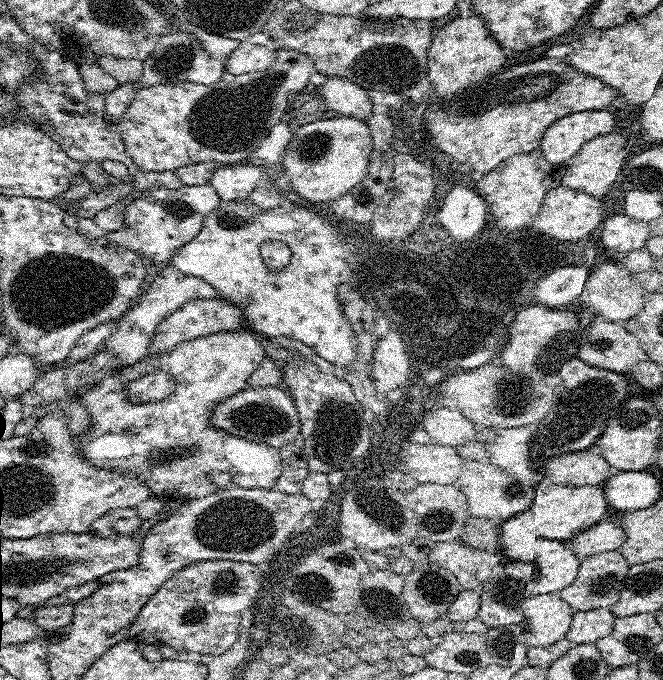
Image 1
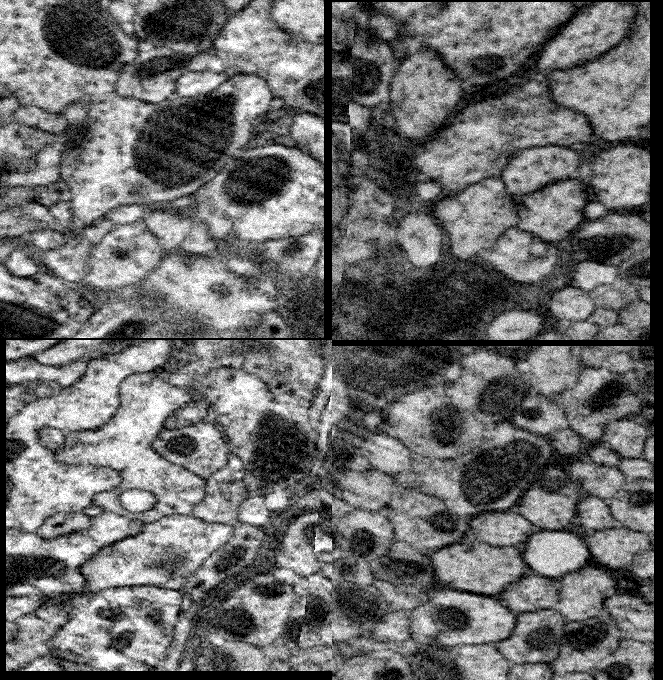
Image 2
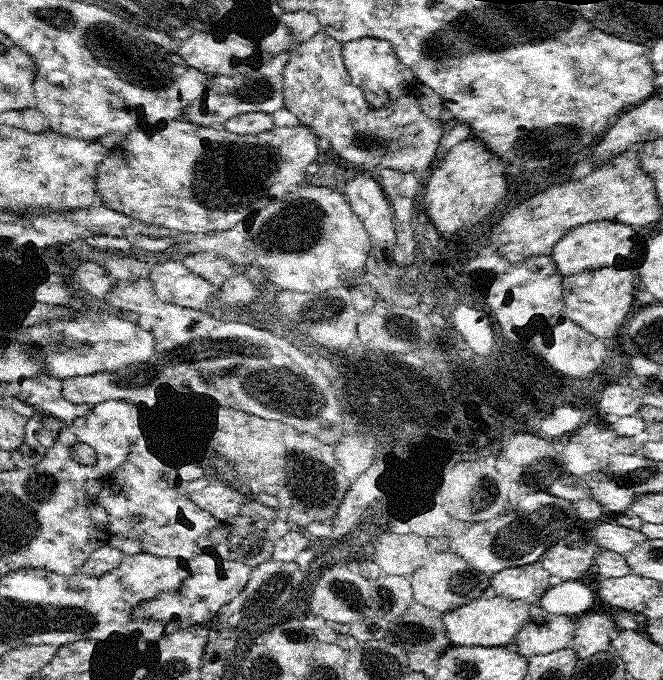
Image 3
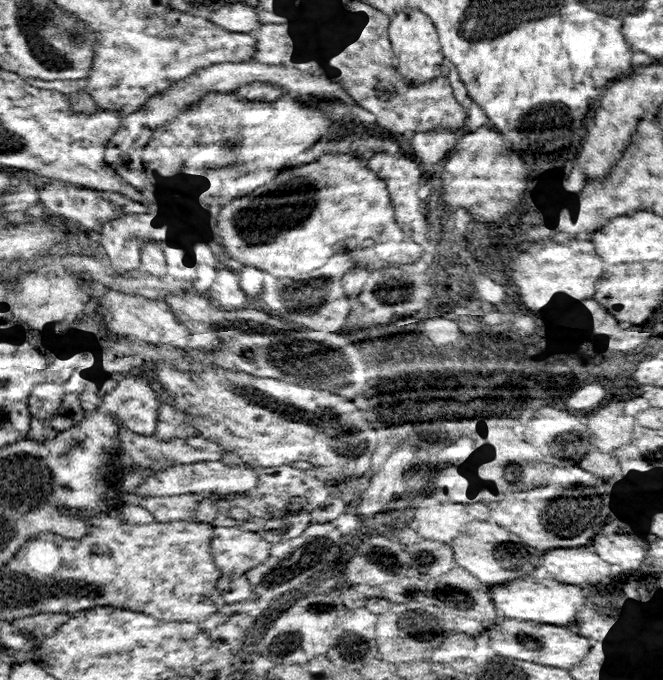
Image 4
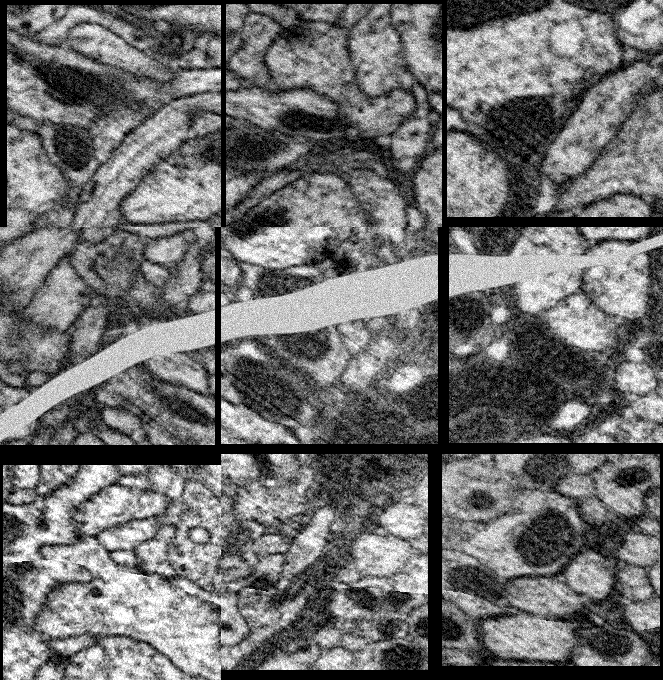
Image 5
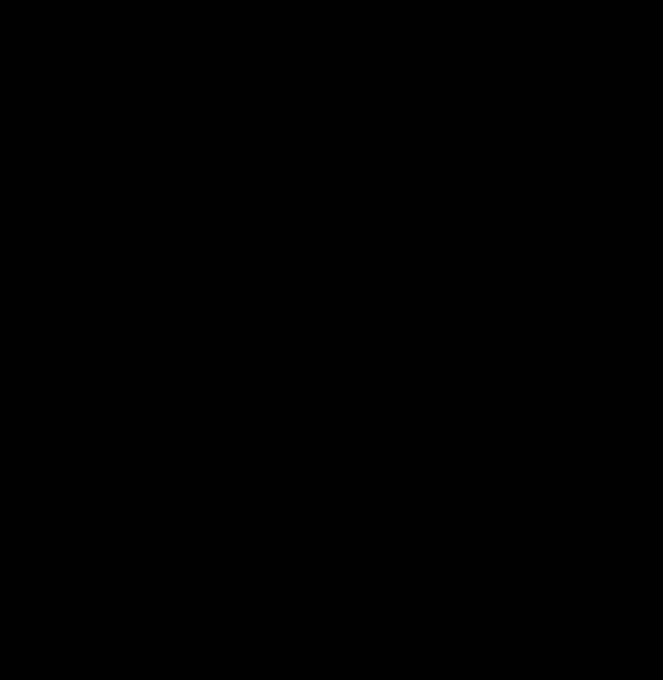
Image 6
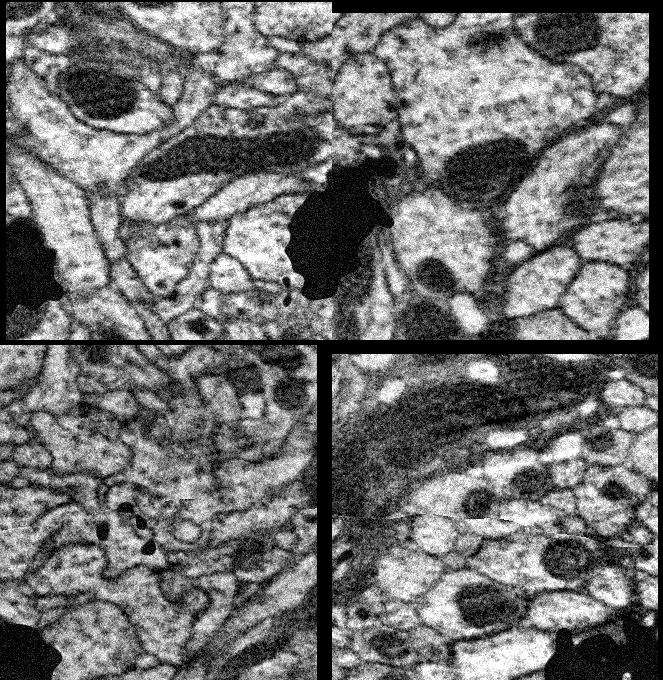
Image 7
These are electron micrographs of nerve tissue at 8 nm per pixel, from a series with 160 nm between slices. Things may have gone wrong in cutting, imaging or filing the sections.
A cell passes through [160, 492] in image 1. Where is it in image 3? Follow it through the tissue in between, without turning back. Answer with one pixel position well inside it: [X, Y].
[141, 503]

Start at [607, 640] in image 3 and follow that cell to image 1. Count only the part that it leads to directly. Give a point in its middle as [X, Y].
[652, 530]

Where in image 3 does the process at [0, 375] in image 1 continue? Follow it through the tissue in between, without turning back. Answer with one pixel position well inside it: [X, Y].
[9, 429]

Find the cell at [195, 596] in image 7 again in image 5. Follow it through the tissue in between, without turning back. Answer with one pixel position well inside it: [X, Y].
[126, 598]

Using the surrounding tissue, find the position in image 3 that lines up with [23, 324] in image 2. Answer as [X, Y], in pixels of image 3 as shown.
[59, 347]

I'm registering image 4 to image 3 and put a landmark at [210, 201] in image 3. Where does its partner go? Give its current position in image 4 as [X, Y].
[219, 175]

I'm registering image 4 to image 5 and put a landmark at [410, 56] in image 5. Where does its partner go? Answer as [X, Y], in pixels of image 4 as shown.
[447, 51]

